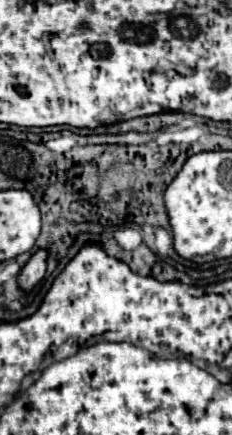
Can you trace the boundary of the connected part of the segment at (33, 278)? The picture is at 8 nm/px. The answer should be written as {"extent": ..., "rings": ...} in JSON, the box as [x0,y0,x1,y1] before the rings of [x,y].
{"extent":[18,251,48,291],"rings":[[[38,251],[24,265],[22,273],[18,275],[18,283],[20,283],[20,287],[24,291],[30,291],[44,277],[44,273],[46,273],[46,257],[48,257],[46,251]]]}

